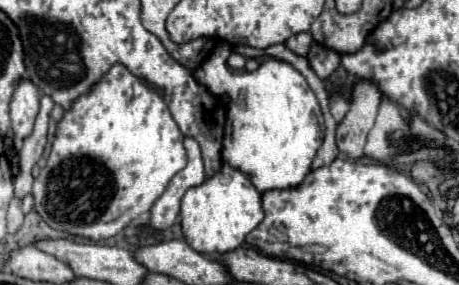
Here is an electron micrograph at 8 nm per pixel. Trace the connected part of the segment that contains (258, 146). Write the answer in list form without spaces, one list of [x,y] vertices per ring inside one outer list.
[[[224,44],[216,47],[203,65],[193,71],[195,79],[213,95],[229,97],[223,159],[247,173],[261,193],[297,187],[311,171],[311,161],[325,133],[323,113],[315,93],[293,65],[279,59],[263,61],[253,73],[233,73],[227,65],[233,49]]]

